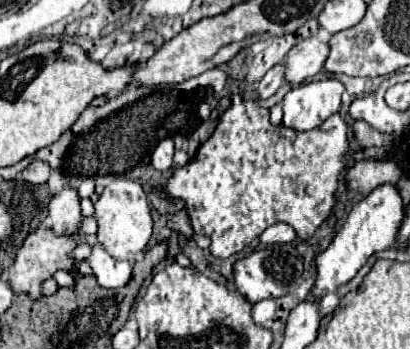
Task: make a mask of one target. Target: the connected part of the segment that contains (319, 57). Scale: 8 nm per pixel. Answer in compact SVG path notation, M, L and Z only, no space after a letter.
M317 36L299 42L283 58L285 82L297 86L307 78L313 78L323 70L323 62L327 60L327 54L329 54L327 42L321 42Z

